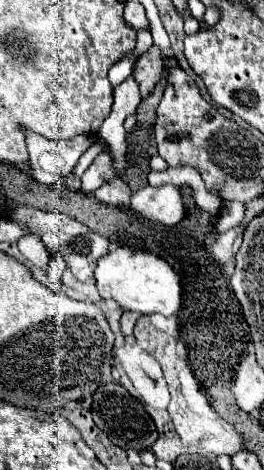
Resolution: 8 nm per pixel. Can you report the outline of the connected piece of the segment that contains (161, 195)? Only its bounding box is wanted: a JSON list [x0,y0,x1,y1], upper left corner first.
[130,184,186,226]

